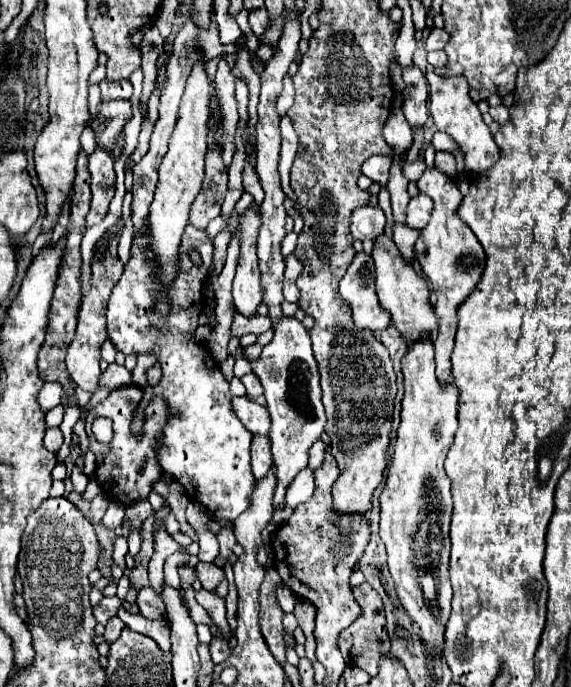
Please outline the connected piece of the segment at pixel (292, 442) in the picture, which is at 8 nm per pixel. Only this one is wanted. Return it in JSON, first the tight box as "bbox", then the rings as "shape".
{"bbox":[252,315,326,511],"shape":[[[286,315],[278,317],[272,329],[274,339],[262,349],[262,355],[256,363],[252,363],[252,369],[264,387],[268,411],[272,417],[272,431],[268,439],[278,475],[278,483],[274,487],[274,511],[282,511],[286,507],[288,487],[292,485],[294,477],[308,467],[308,451],[324,433],[326,415],[320,399],[318,363],[314,359],[308,329],[296,317]]]}

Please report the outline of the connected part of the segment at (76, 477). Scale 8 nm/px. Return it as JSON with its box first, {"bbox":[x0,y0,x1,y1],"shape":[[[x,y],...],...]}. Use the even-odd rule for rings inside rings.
{"bbox":[70,467,88,493],"shape":[[[74,467],[74,469],[70,471],[70,481],[72,481],[72,487],[74,487],[74,491],[76,491],[76,493],[82,493],[82,491],[86,489],[88,477],[84,475],[84,471],[82,471],[82,469]]]}

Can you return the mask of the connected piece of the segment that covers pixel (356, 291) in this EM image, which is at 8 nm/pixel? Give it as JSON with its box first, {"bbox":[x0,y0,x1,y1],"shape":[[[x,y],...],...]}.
{"bbox":[340,253,390,335],"shape":[[[356,253],[340,279],[340,295],[352,309],[356,329],[368,329],[372,335],[382,333],[390,325],[390,315],[378,303],[374,289],[374,261],[368,253]]]}

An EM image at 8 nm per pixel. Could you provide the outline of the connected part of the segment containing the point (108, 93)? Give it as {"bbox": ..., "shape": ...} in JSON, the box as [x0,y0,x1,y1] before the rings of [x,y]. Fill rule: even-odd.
{"bbox":[100,81,132,99],"shape":[[[102,81],[100,83],[102,99],[130,99],[132,95],[132,85],[128,81]]]}

